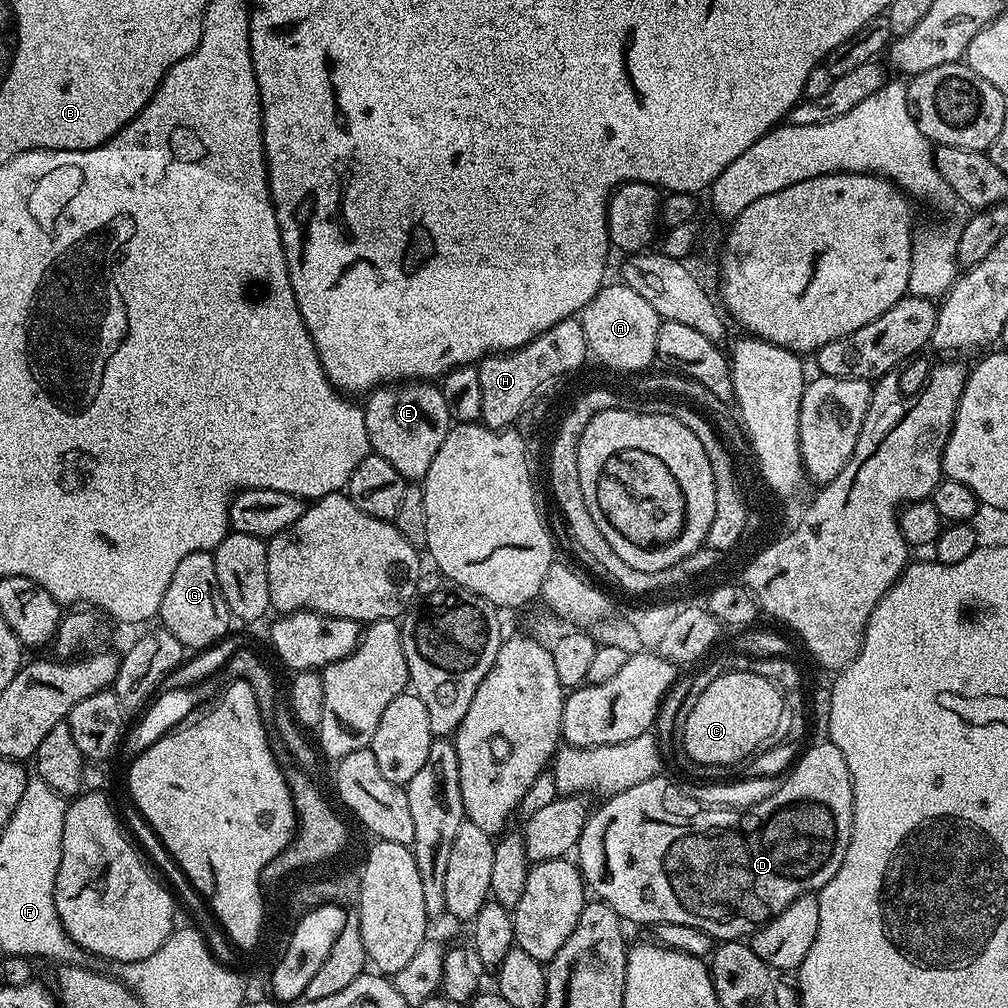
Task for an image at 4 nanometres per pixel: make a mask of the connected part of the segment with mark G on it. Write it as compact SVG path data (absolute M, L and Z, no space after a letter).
M212 552L186 554L186 558L178 562L178 570L174 570L170 586L166 586L158 620L162 627L174 634L174 638L178 638L178 642L182 642L188 650L209 648L229 635L230 613L220 593Z

